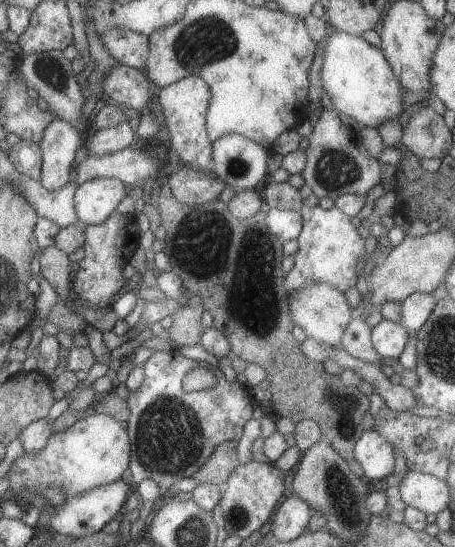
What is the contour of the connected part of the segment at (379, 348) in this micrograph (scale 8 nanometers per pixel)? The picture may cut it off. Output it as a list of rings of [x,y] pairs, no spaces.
[[[382,319],[371,329],[371,344],[381,357],[396,360],[408,341],[408,334],[402,324]]]

